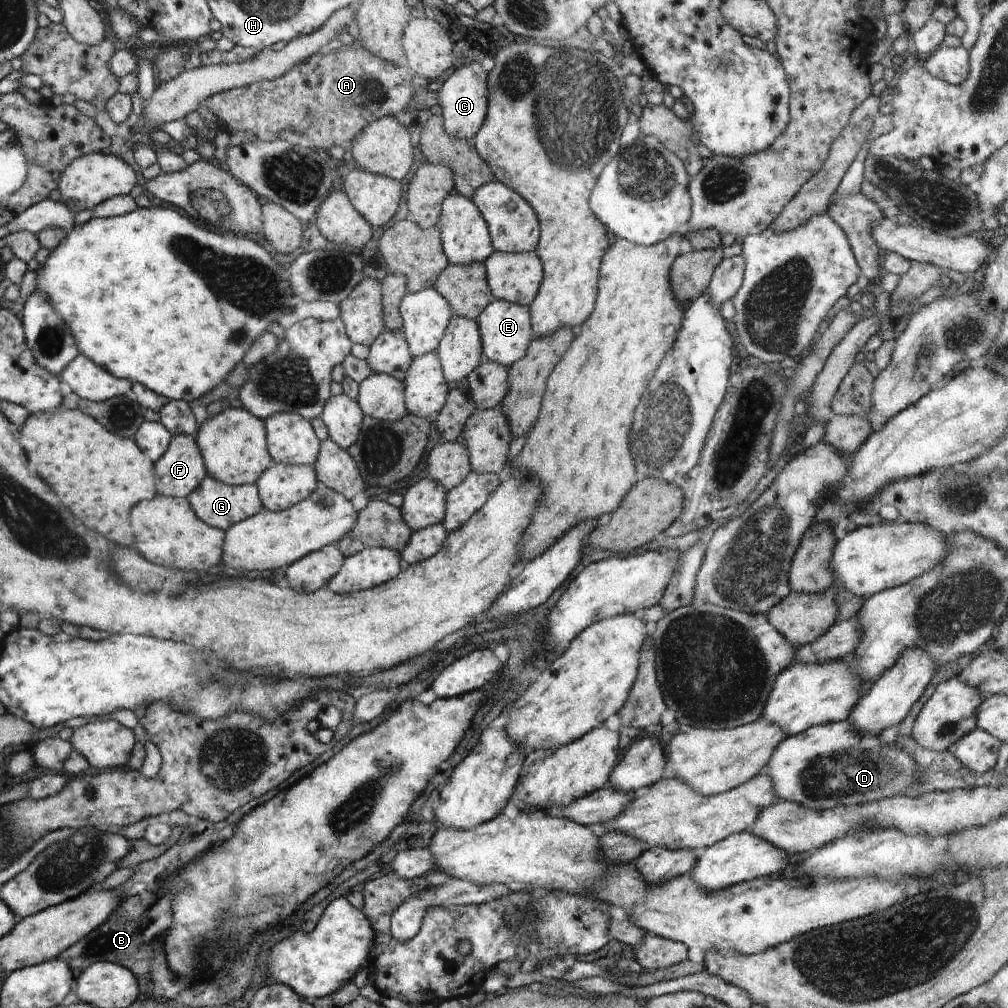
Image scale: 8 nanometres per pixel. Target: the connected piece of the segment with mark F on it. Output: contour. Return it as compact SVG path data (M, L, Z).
M172 435L166 453L153 466L155 490L166 497L187 498L208 476L192 435Z

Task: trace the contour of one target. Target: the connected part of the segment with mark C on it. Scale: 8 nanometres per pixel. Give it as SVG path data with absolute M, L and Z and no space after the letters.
M472 62L472 64L468 64L468 66L462 66L462 68L458 68L443 84L442 88L440 88L440 102L438 104L441 107L441 115L443 116L443 128L445 132L450 136L450 138L457 137L458 139L465 139L468 142L472 142L473 137L476 135L476 132L482 127L484 123L485 117L487 116L487 95L489 92L489 87L486 82L488 82L488 74L484 72L484 68L478 64L478 62Z

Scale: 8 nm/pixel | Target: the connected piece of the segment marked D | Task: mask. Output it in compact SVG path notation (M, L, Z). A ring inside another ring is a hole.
M848 722L817 725L801 734L786 736L772 752L764 774L767 774L773 792L778 800L792 802L799 806L818 811L834 809L836 806L858 805L869 801L878 801L897 795L918 796L915 785L921 782L921 767L902 751L896 744L881 744L879 736L865 736L856 731Z

